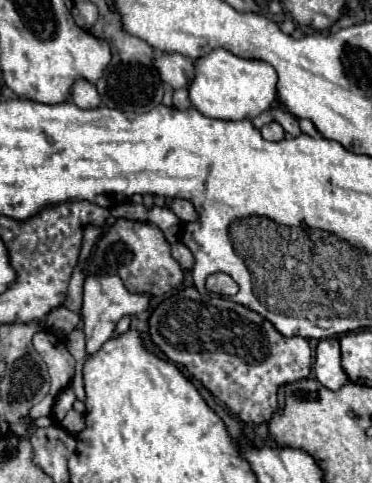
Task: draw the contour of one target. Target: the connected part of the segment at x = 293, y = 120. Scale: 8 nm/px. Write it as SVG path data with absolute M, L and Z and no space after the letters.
M268 110L266 114L252 119L252 123L256 124L258 129L262 128L266 122L278 122L286 130L286 133L291 134L293 137L300 136L302 133L300 126L298 126L298 118L284 112L284 110Z

